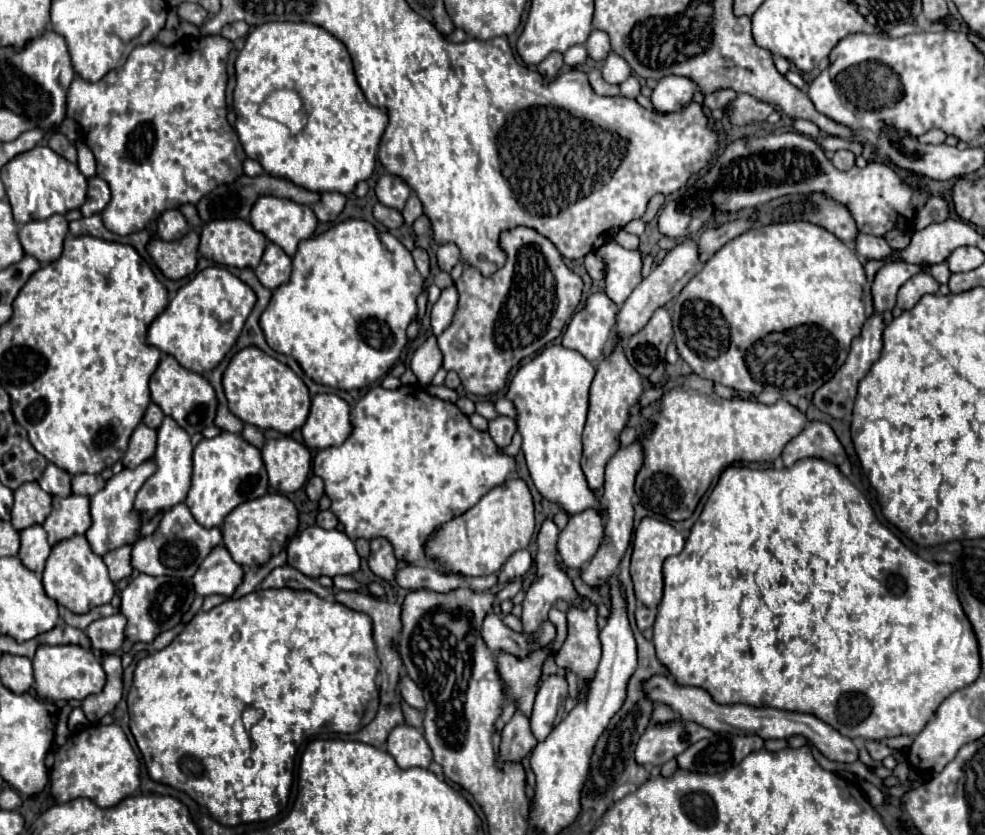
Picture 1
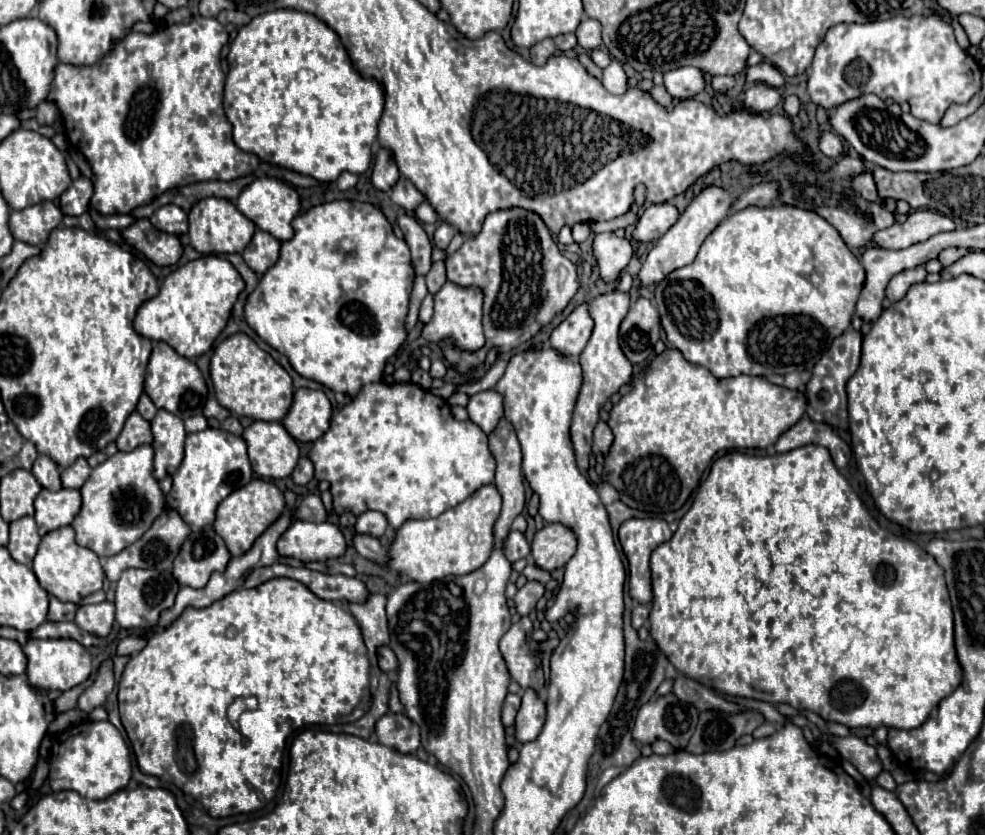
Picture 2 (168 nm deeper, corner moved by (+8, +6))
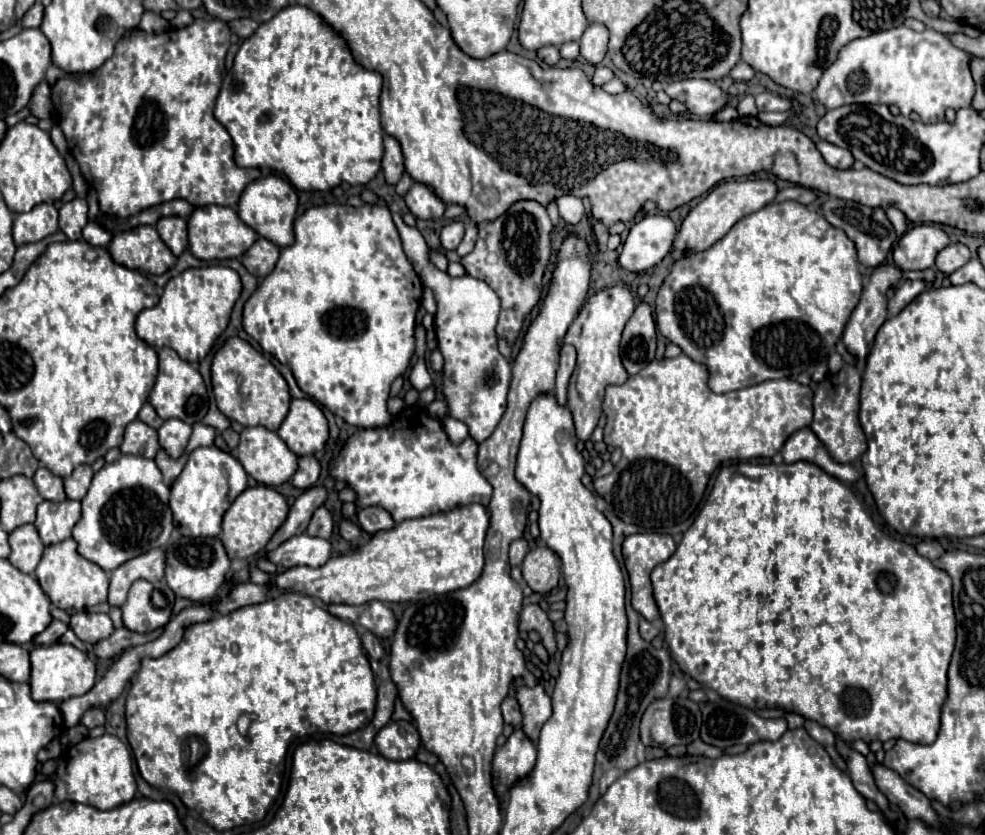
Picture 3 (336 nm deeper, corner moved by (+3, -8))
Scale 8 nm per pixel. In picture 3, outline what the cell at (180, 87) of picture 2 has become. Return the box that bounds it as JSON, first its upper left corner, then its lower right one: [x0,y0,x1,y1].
[51,20,261,218]

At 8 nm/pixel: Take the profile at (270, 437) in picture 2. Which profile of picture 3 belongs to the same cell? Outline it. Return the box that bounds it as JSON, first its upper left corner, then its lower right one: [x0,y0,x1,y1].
[235,426,297,486]

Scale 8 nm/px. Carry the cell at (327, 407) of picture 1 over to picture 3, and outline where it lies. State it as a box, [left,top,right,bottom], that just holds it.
[277,398,329,456]

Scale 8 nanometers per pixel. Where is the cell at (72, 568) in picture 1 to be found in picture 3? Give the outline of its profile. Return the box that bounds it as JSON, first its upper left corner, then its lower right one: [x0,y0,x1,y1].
[35,538,109,610]

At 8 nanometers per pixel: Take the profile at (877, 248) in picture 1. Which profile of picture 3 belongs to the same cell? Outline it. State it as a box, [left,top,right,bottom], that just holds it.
[893,224,951,270]

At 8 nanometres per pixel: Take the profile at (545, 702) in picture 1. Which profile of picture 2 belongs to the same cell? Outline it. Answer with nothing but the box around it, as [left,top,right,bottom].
[516,688,546,742]

